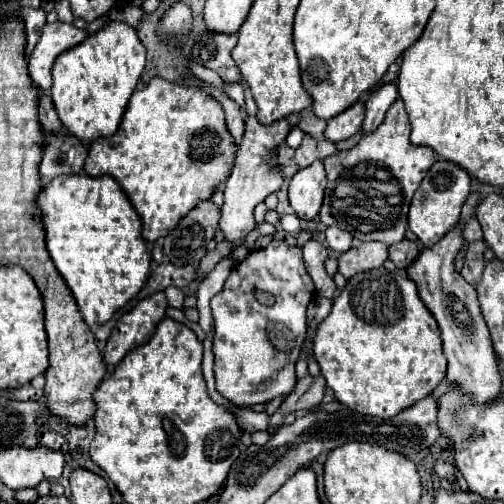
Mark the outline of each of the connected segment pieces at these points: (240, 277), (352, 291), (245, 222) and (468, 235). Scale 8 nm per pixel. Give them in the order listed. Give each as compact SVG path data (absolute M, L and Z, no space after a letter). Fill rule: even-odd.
M272 240L262 250L252 250L242 262L238 262L222 292L218 292L212 298L212 314L214 314L214 374L216 374L216 390L230 402L238 406L254 406L254 404L266 404L268 400L276 396L286 396L296 386L296 374L294 366L300 356L304 334L306 334L306 308L310 300L314 298L314 284L308 276L302 260L302 248L296 244L288 244L284 240ZM252 288L260 288L262 292L268 292L274 296L274 306L260 304Z
M384 268L360 272L348 280L340 296L334 298L330 314L318 326L314 338L314 356L328 388L334 390L334 396L340 404L354 412L378 418L392 418L424 396L430 396L446 376L440 330L434 316L420 300L416 284L408 276L388 272Z
M248 116L246 120L246 134L242 144L238 146L234 168L226 180L224 188L224 206L222 206L222 218L220 218L220 230L224 234L224 240L230 244L244 244L244 238L248 232L256 226L254 222L254 206L258 202L264 202L264 198L272 192L276 192L282 186L282 174L280 170L272 170L272 148L284 142L286 134L290 130L288 120L276 120L272 124L262 124L256 116Z
M475 216L466 224L463 232L465 240L474 241L483 238L483 232Z

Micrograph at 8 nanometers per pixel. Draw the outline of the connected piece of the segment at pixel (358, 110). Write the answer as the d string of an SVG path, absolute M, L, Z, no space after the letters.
M358 100L348 110L344 110L338 116L334 116L332 120L328 120L328 128L326 128L324 136L328 140L332 140L332 142L346 140L346 138L354 136L360 130L362 120L364 120L364 102Z

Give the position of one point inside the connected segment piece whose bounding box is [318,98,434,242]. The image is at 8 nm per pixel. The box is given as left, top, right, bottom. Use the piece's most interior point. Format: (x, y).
(385, 165)

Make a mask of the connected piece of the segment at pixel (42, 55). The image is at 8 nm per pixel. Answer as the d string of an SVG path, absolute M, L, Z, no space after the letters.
M48 22L40 34L40 40L36 42L36 48L32 56L28 58L28 72L32 82L42 88L44 92L50 90L52 86L52 64L58 54L64 50L80 44L86 38L86 32L76 28L74 24L64 24L64 22Z

